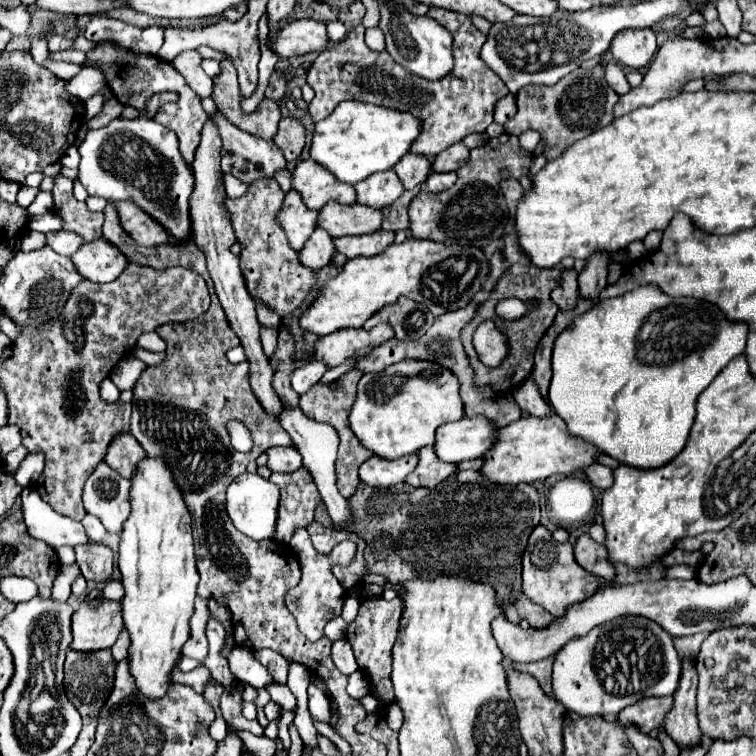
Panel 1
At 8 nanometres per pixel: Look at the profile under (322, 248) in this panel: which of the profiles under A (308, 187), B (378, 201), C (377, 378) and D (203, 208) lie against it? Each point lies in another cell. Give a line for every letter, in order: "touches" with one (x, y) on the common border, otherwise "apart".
A: apart
B: apart
C: apart
D: apart

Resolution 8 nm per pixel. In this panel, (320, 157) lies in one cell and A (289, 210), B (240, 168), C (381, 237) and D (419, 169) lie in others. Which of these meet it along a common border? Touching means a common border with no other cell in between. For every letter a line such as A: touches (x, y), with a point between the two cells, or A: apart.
A: apart
B: apart
C: apart
D: touches (399, 159)

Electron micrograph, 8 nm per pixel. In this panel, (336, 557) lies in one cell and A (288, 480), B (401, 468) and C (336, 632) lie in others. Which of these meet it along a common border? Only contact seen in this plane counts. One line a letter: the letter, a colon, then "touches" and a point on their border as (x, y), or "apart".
A: touches (295, 531)
B: apart
C: touches (328, 621)

